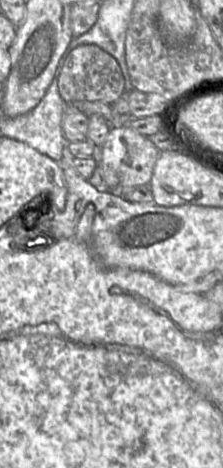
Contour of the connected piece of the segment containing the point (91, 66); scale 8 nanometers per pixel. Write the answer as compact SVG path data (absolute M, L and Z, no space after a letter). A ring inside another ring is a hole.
M95 44L79 45L65 53L56 80L60 96L67 104L102 101L112 105L128 92L126 79L118 61Z

